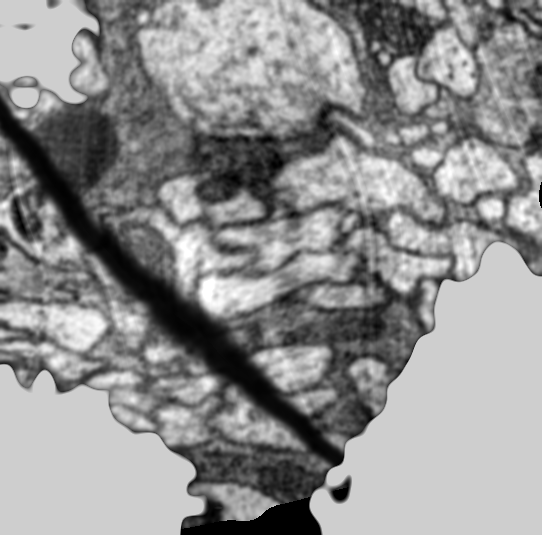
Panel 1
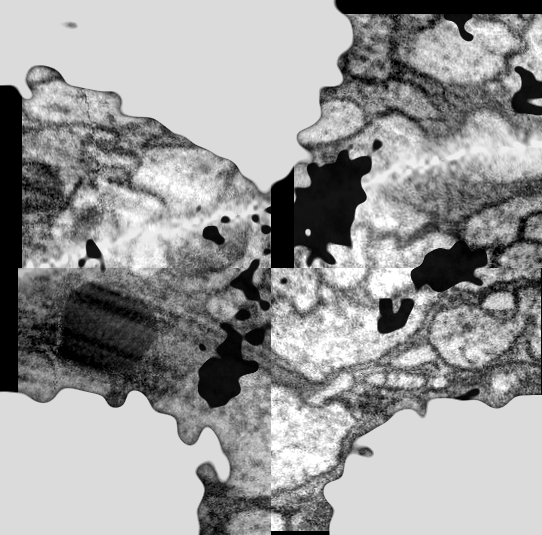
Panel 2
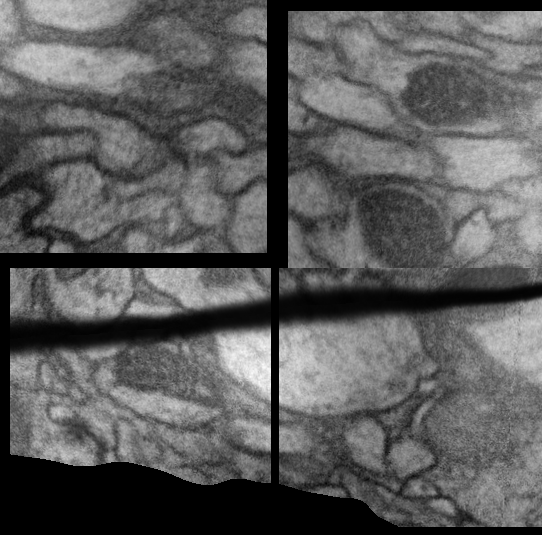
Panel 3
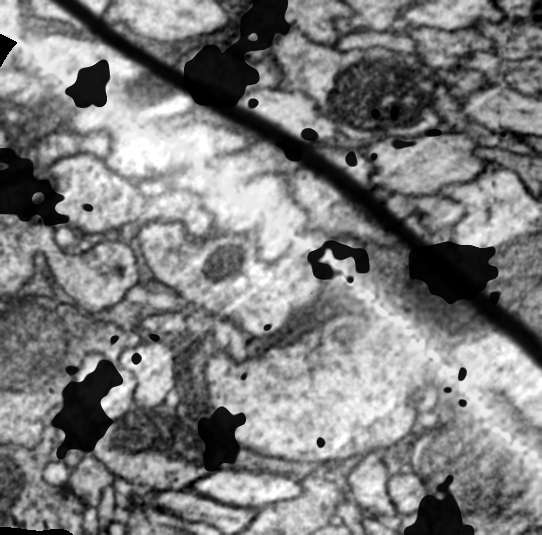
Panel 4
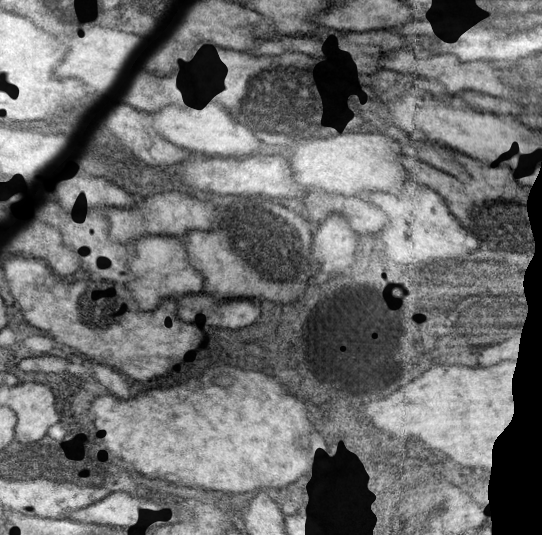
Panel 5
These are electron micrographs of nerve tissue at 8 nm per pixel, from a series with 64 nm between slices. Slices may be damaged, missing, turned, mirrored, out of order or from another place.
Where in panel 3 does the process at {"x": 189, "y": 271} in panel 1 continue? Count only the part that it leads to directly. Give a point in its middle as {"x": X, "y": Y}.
{"x": 393, "y": 234}

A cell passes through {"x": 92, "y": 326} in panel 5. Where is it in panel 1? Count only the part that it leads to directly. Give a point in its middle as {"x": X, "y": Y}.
{"x": 367, "y": 182}

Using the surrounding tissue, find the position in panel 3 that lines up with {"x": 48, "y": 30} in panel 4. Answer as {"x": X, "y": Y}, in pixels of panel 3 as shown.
{"x": 49, "y": 36}

